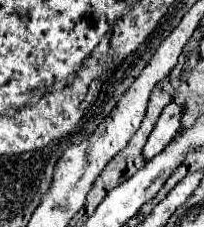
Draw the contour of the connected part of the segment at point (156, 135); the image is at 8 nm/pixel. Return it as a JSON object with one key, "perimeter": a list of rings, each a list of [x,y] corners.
{"perimeter":[[[170,102],[162,110],[162,114],[160,114],[160,118],[158,118],[158,122],[156,122],[156,126],[154,126],[146,146],[144,146],[144,150],[142,150],[144,160],[154,158],[156,154],[160,154],[172,142],[172,138],[180,130],[180,120],[182,120],[182,106]]]}

